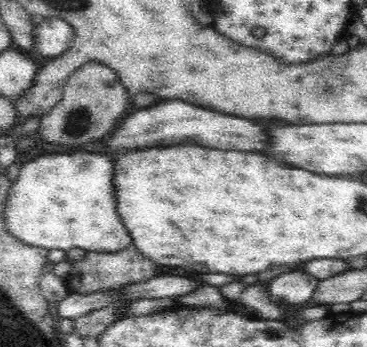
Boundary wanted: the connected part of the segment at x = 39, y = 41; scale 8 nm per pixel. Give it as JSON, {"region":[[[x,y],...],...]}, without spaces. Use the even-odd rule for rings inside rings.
{"region":[[[51,17],[36,20],[33,36],[35,51],[53,60],[66,53],[75,37],[75,31],[65,20]]]}

